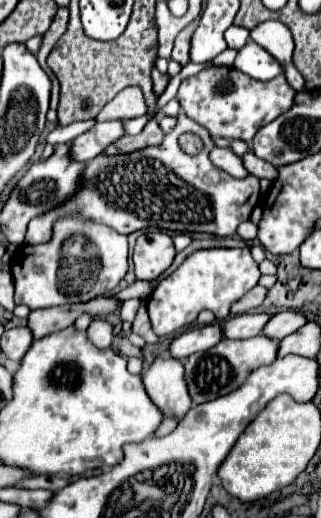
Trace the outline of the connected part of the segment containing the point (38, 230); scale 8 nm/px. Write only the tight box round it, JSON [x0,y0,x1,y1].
[25,114,259,244]

